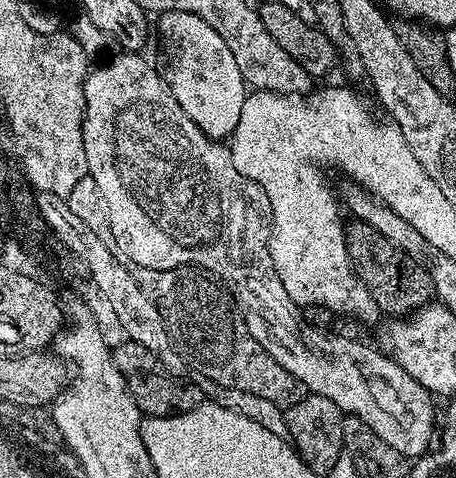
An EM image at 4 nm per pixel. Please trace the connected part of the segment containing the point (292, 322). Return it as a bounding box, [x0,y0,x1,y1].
[83,51,437,459]

